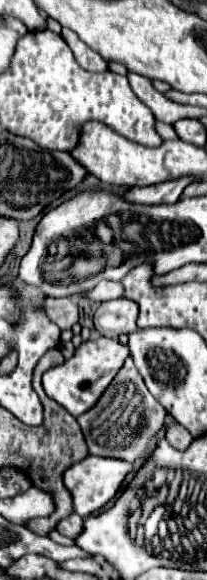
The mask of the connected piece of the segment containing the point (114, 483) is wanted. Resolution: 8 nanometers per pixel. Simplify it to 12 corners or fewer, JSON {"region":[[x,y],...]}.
{"region":[[87,456],[63,474],[75,514],[101,510],[131,464]]}

